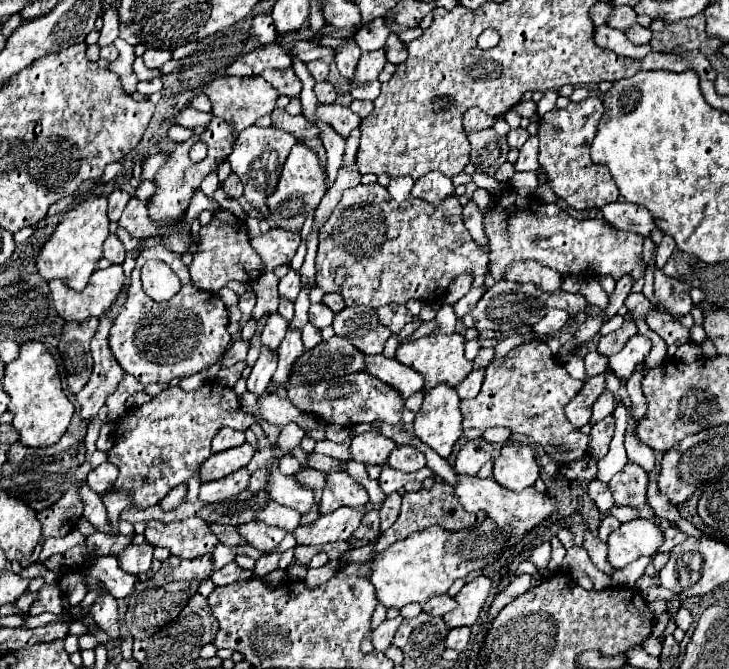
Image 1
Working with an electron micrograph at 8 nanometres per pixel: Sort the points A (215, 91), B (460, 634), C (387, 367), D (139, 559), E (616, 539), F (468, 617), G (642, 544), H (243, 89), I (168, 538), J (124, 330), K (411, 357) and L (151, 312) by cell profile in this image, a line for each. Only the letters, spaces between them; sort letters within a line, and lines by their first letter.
A H
B
C
D
E G
F
I
J L
K

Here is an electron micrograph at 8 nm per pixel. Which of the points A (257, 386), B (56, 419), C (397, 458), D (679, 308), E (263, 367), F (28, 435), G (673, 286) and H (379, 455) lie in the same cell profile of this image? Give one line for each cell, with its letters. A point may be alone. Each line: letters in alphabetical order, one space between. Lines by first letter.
A E
B F
C
D G
H

